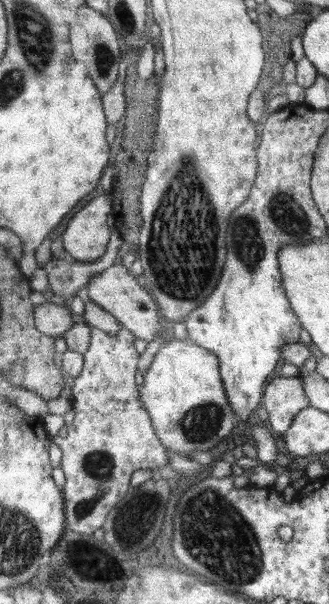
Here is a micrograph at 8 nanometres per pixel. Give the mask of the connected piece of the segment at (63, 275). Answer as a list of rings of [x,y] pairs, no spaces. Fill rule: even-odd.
[[[116,229],[110,231],[110,241],[104,253],[93,262],[79,262],[74,259],[56,257],[49,261],[44,269],[48,277],[48,286],[53,293],[69,300],[87,284],[87,281],[99,271],[114,264],[118,247],[122,244],[120,233]]]

